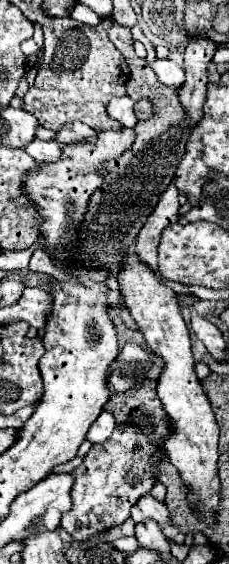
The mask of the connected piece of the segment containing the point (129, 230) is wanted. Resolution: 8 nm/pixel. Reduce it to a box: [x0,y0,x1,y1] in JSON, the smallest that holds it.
[58,25,192,277]

